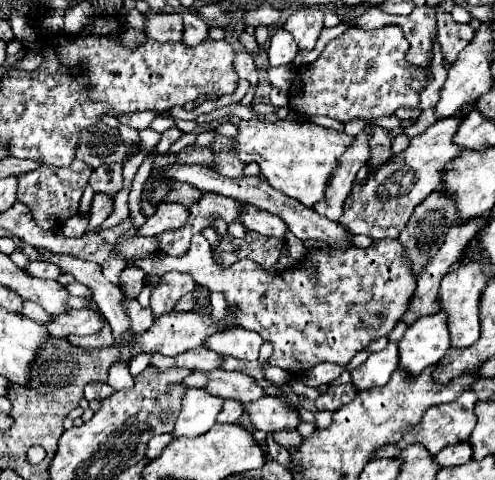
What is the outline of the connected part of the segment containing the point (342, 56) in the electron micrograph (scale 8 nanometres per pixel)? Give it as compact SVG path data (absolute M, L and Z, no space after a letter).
M352 25L328 43L314 63L298 69L288 93L290 109L298 115L326 115L342 123L356 117L374 121L406 107L418 109L420 91L432 81L432 71L408 63L406 53L408 41L398 25L372 31Z

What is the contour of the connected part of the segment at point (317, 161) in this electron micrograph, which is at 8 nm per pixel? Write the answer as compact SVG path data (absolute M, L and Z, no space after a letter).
M250 119L238 125L236 141L236 153L240 155L240 159L244 163L256 161L262 175L274 189L280 189L306 207L314 207L318 201L324 199L326 185L338 165L338 157L344 153L344 149L348 149L354 137L346 135L344 131L326 129L314 123L260 123L256 119Z

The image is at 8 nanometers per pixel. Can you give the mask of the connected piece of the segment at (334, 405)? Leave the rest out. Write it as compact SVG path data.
M346 383L346 385L338 385L338 387L330 387L326 393L322 393L318 399L316 399L316 409L318 411L334 411L334 409L340 409L340 405L344 403L350 403L354 401L356 397L356 387Z

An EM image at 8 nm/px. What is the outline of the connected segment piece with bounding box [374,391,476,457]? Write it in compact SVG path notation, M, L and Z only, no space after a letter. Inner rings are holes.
M466 391L462 397L458 397L452 403L444 403L444 405L434 405L430 407L422 421L418 425L414 425L408 433L404 433L404 437L400 439L398 445L384 445L374 457L396 457L406 445L412 443L422 443L426 445L426 449L430 453L438 453L442 447L446 447L446 443L458 443L458 441L466 441L476 425L476 413L474 413L474 403L476 403L476 395L472 391Z

